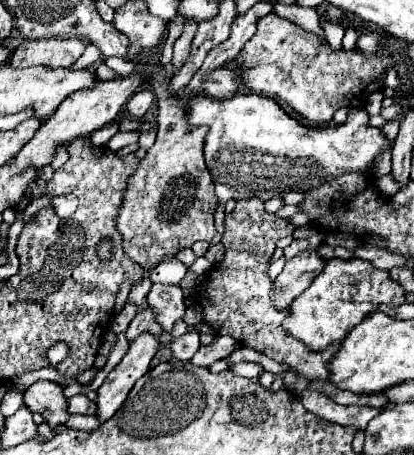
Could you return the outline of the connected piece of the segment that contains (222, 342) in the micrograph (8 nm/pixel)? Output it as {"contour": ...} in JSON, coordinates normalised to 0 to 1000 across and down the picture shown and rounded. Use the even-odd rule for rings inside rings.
{"contour":[[[522,738],[512,756],[502,760],[483,760],[483,769],[469,778],[469,787],[459,791],[473,804],[512,804],[517,796],[546,787],[551,778],[560,778],[575,765],[575,752],[560,747],[556,738]]]}

